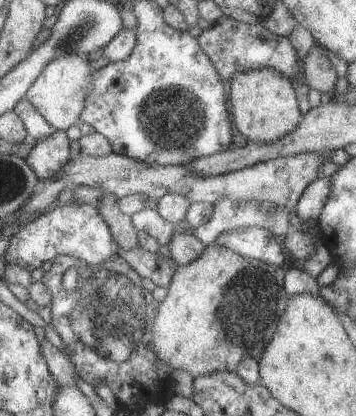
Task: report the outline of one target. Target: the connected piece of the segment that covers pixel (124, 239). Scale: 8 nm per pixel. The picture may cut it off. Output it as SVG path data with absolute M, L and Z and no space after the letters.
M107 194L101 202L101 211L111 233L113 233L113 239L117 241L117 244L121 249L133 250L139 249L141 243L139 240L139 232L133 223L133 219L125 213L121 213L117 209L118 197L114 194Z

